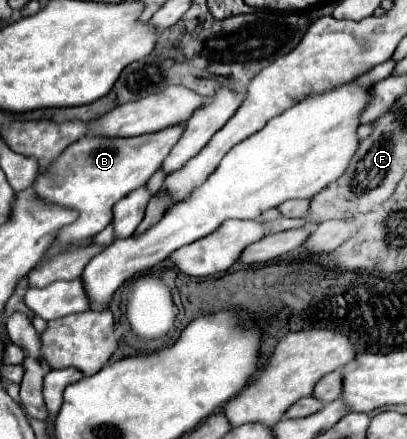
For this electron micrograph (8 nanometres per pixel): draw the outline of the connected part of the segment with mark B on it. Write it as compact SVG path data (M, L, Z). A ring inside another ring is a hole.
M174 124L174 128L164 128L162 132L134 136L134 138L98 138L86 136L74 142L66 152L50 164L48 174L36 178L34 188L42 200L62 204L66 208L76 208L80 218L58 232L58 244L76 244L96 236L112 220L112 208L118 200L128 196L132 190L144 186L150 176L162 166L172 146L180 140L184 124Z

